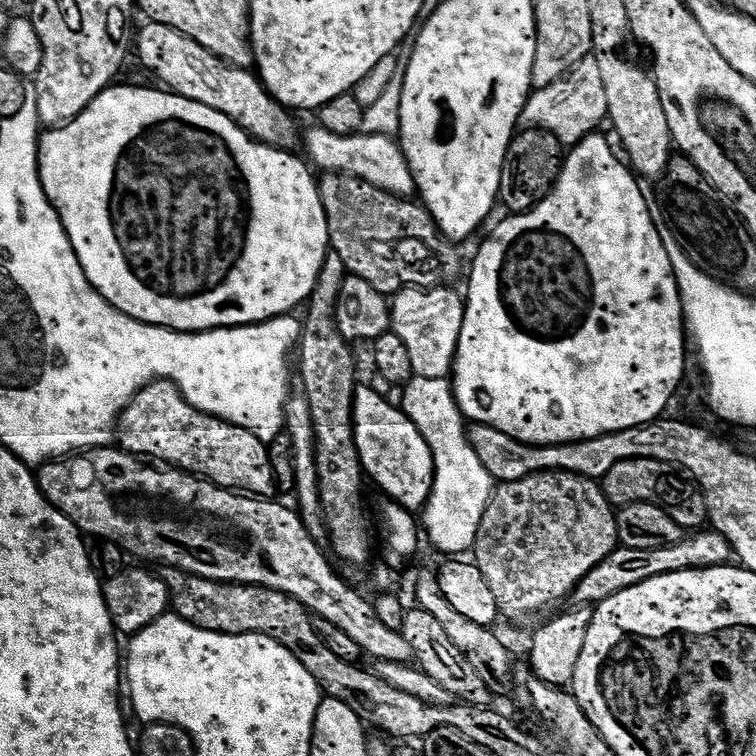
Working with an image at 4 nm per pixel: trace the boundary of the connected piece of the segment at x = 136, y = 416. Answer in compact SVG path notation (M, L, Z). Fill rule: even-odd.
M169 380L147 384L128 404L120 417L118 444L133 456L163 462L234 492L261 498L275 497L278 492L269 445L242 426L234 426L190 406L178 386Z

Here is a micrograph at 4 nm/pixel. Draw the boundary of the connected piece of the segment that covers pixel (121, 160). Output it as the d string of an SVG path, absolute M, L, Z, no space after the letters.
M113 83L102 94L98 94L98 98L94 98L94 102L90 102L90 106L86 110L82 110L82 114L78 114L75 120L70 121L69 124L61 124L59 128L49 128L40 137L40 181L44 187L44 193L54 206L54 210L60 215L62 226L74 246L74 254L78 254L78 262L82 266L86 278L94 286L94 290L98 290L98 294L102 294L102 298L106 298L106 302L110 302L110 306L114 306L122 314L143 324L153 324L159 328L173 328L176 332L212 332L215 328L241 328L244 324L262 324L266 320L275 320L278 316L295 313L297 311L295 308L300 303L301 307L305 302L311 300L312 291L318 282L318 274L322 270L322 262L328 257L330 251L326 210L323 209L317 177L315 175L312 177L313 169L303 159L300 161L298 157L292 156L296 154L291 151L272 148L269 144L262 144L258 140L252 139L233 120L226 118L226 114L218 114L218 110L210 110L210 106L202 106L202 102L182 98L174 92L161 90L159 87L156 87L157 89L135 88L132 84L120 83Z

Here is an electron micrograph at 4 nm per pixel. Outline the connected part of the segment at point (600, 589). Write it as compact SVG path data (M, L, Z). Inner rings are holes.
M700 530L695 534L685 535L684 539L676 544L658 546L654 550L634 550L618 546L609 556L602 558L602 562L594 566L594 570L590 570L586 578L582 578L570 600L576 606L595 606L606 602L606 598L622 590L630 590L630 586L638 586L638 582L650 582L650 578L685 572L691 568L722 568L731 565L733 560L734 553L730 542L715 530Z

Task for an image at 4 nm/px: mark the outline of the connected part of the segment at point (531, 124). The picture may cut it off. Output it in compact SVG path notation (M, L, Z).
M594 58L578 62L578 66L574 66L558 82L535 89L520 115L520 124L524 128L546 130L565 146L579 144L581 140L593 135L599 129L596 127L607 120L606 86L602 84L602 70Z

